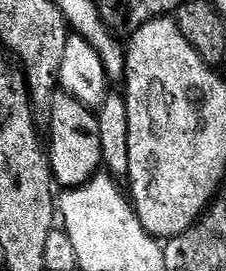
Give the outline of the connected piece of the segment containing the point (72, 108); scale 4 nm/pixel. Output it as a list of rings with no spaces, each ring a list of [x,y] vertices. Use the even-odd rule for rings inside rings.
[[[65,93],[55,94],[53,101],[50,102],[48,114],[50,114],[48,158],[55,184],[62,189],[84,185],[104,167],[97,114],[80,101],[76,101],[76,97]]]

